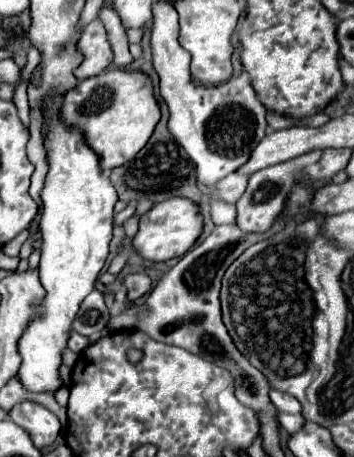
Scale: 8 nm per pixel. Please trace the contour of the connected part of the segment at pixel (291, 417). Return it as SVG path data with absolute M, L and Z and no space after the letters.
M279 414L277 416L277 422L281 428L285 428L287 432L295 432L301 428L301 422L303 422L303 416L301 414Z

